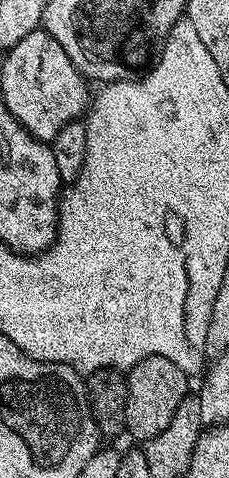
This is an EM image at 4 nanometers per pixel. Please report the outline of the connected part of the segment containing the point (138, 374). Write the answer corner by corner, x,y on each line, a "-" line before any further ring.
151,355
135,367
127,370
127,415
125,416
125,428
128,436
138,437
141,443
150,441
159,431
167,428
179,403
183,403
185,397
190,396
189,389
190,374
184,373
171,359
163,359
163,355

